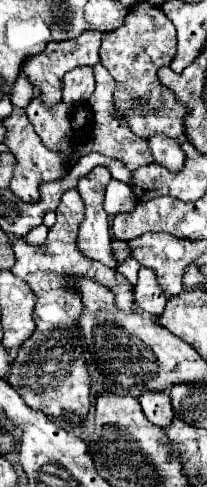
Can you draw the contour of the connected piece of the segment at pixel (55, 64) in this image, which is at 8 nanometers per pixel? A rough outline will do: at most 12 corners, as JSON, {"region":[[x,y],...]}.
{"region":[[100,31],[48,43],[24,63],[44,103],[60,101],[62,75],[96,65]]}

